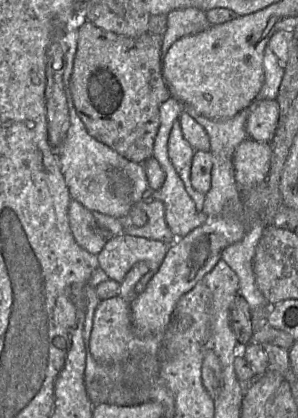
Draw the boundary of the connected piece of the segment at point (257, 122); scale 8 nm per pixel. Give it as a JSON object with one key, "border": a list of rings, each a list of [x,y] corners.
{"border":[[[254,99],[247,107],[246,132],[249,137],[271,142],[279,120],[279,106],[276,100]]]}

